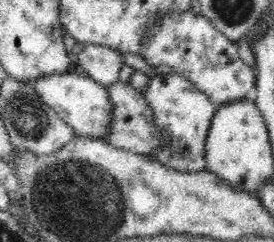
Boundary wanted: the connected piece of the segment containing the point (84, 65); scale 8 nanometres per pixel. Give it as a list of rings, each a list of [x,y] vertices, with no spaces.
[[[97,44],[78,46],[77,70],[103,86],[118,81],[123,60],[121,52]]]

